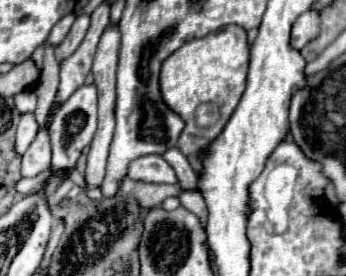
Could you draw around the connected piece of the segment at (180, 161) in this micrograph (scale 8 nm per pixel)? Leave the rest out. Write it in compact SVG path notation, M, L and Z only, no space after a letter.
M168 148L162 158L174 168L176 178L182 186L182 190L198 190L198 176L194 174L192 166L188 164L188 160L184 158L184 154L180 154L178 148Z

